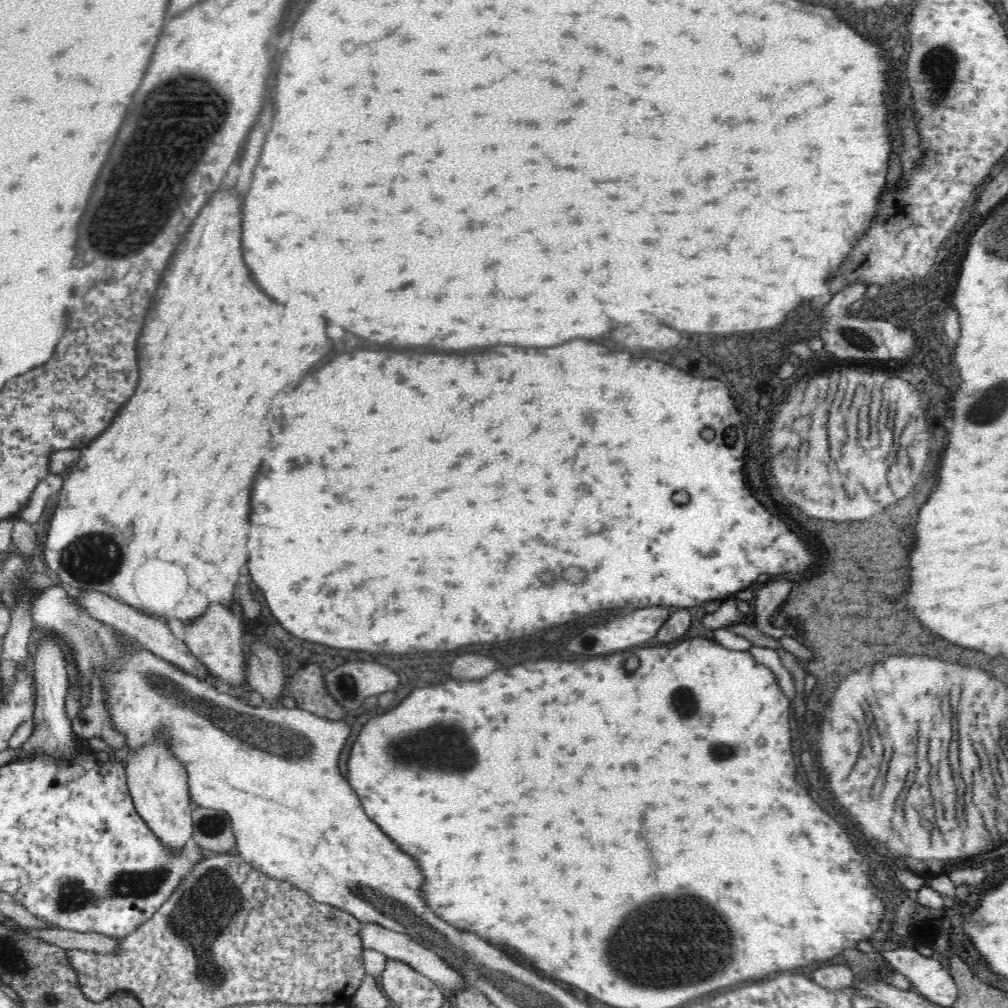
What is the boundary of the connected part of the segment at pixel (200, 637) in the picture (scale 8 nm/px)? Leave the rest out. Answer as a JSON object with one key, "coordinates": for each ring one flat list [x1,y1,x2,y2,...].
{"coordinates":[[215,602,208,610,193,621,184,624,183,641,189,651,205,666,206,672,212,677,218,677,229,685,239,686,246,684,246,663,242,651,243,625,240,618,236,617,226,606]]}

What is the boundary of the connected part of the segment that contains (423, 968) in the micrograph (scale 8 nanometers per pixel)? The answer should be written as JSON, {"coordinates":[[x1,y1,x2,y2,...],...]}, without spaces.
{"coordinates":[[371,922,363,923,359,930,359,934,361,935,363,948,373,948,385,954,389,959,405,962,414,970,417,970,444,988,456,990,471,988,471,986,465,982,463,976,453,970,445,960,442,960,436,953,424,948,421,944,414,942,408,935,388,930,382,925]]}

